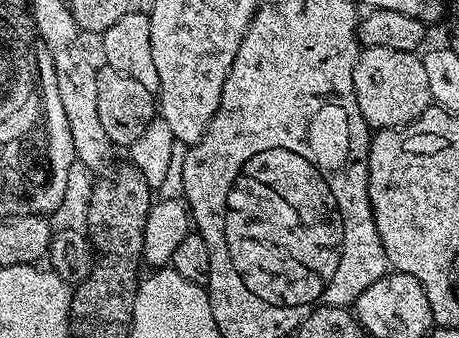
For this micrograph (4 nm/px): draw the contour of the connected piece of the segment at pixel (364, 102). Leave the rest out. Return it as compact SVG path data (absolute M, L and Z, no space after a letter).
M364 48L356 58L352 77L358 110L362 110L362 118L372 130L403 128L412 120L417 120L433 103L426 66L416 52Z

